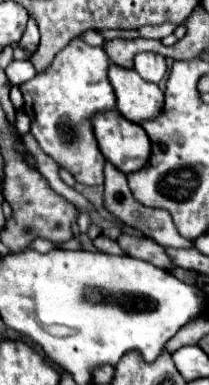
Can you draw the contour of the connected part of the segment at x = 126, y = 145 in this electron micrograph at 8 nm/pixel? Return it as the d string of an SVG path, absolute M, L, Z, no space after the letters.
M112 110L96 114L92 126L100 152L120 172L132 174L148 164L152 142L140 124L134 124L120 116L118 110Z

